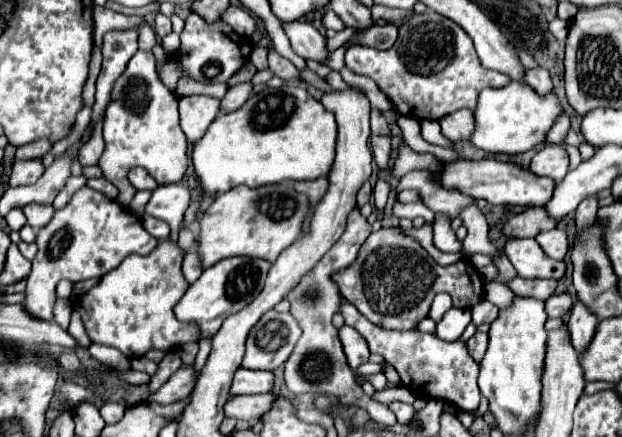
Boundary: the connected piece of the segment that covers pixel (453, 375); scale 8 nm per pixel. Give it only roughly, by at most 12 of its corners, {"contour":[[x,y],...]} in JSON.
{"contour":[[340,298],[348,326],[400,384],[474,412],[478,364],[464,340],[370,324]]}

